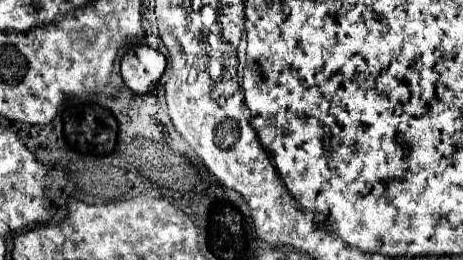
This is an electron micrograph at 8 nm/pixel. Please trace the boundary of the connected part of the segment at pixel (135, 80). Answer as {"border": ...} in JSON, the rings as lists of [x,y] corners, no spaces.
{"border":[[[144,44],[128,48],[126,56],[122,58],[122,78],[126,86],[136,94],[148,92],[150,86],[158,82],[164,68],[166,68],[164,54]]]}

